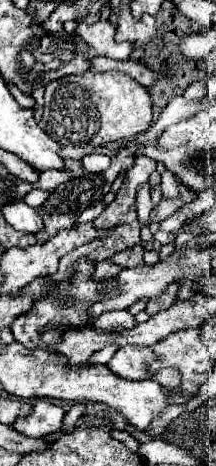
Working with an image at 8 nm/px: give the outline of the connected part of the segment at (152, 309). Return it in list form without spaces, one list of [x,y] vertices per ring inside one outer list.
[[[170,283],[170,285],[166,287],[166,291],[164,291],[160,297],[156,297],[156,299],[150,299],[150,301],[148,301],[148,305],[146,305],[146,309],[144,309],[144,311],[146,311],[148,315],[154,315],[154,313],[158,313],[158,311],[168,309],[168,307],[174,303],[176,293],[178,293],[178,283]]]

